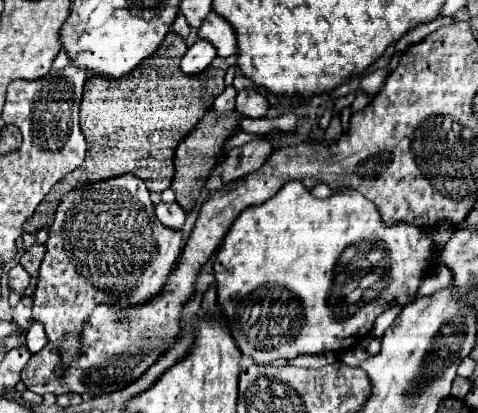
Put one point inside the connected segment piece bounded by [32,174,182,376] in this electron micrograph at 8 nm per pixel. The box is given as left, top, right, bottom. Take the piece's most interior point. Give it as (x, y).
(105, 247)

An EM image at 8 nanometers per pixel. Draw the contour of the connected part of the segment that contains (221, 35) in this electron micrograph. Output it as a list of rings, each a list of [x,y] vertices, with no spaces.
[[[210,12],[206,16],[206,22],[198,28],[198,38],[204,38],[210,44],[214,44],[214,48],[218,50],[218,56],[222,58],[238,54],[238,40],[236,40],[234,28],[230,26],[230,22],[226,22],[222,16],[214,12]]]

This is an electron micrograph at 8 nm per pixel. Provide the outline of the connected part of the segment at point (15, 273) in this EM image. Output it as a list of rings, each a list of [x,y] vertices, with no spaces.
[[[16,264],[16,266],[8,272],[8,290],[22,296],[28,286],[30,286],[30,274],[28,274],[20,264]]]

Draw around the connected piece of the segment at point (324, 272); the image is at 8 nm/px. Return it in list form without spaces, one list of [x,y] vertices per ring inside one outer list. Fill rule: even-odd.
[[[290,180],[286,182],[270,200],[266,200],[260,206],[250,206],[246,208],[236,222],[232,224],[230,232],[226,234],[220,250],[216,252],[216,260],[214,260],[214,274],[216,274],[216,288],[218,288],[218,300],[222,306],[222,312],[228,318],[230,324],[230,332],[238,344],[238,348],[242,350],[242,354],[250,356],[256,364],[272,364],[276,360],[292,360],[304,354],[320,354],[320,352],[344,352],[348,348],[358,346],[372,330],[374,320],[388,310],[390,306],[398,306],[398,304],[408,304],[418,296],[418,288],[422,284],[422,280],[426,278],[426,274],[436,266],[436,254],[432,250],[432,234],[428,228],[410,224],[410,222],[396,222],[392,226],[386,226],[382,222],[382,216],[376,208],[374,202],[366,200],[362,194],[358,194],[358,190],[334,190],[332,196],[328,196],[326,200],[318,200],[314,198],[302,182],[298,180]]]

